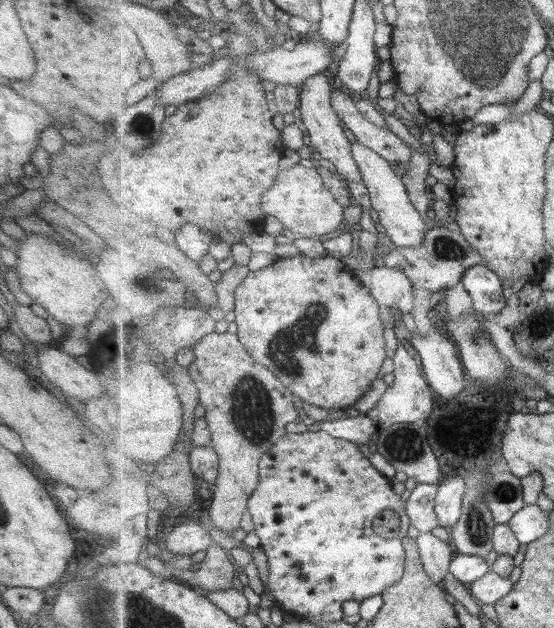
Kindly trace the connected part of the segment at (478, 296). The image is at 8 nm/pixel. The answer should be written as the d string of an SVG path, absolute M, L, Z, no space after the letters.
M476 264L466 270L463 283L472 297L477 312L493 317L497 312L502 312L507 305L502 279L486 264Z

